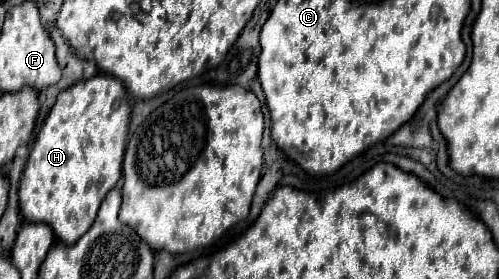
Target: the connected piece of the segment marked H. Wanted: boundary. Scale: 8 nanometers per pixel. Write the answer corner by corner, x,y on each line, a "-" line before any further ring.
97,74
57,96
39,130
19,184
19,204
27,222
45,222
63,244
75,244
95,222
105,194
119,182
131,106
121,80

